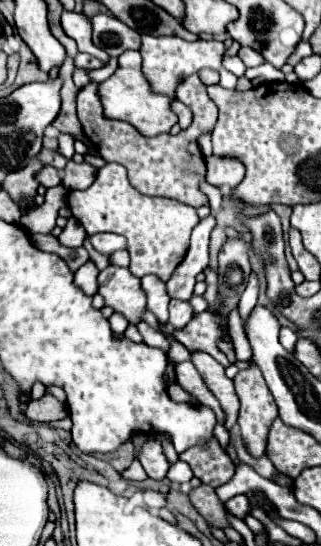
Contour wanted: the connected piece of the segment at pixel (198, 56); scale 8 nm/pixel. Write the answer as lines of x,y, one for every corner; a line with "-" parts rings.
142,36
142,72
148,78
150,86
154,92
162,92
166,96
174,96
176,86
182,82
182,78
196,74
202,68
212,68
220,70
222,68
222,54
224,54
224,44
220,40
196,40
196,42
186,42
182,38
156,38
156,36

